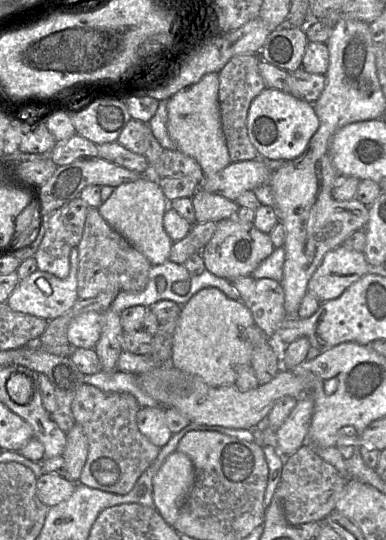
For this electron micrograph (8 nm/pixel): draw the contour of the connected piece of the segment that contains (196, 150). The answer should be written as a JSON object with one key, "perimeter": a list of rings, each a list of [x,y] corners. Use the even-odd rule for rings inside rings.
{"perimeter":[[[212,72],[167,100],[168,134],[175,142],[177,150],[198,162],[204,177],[214,175],[231,163],[222,131],[218,89],[218,73]]]}

